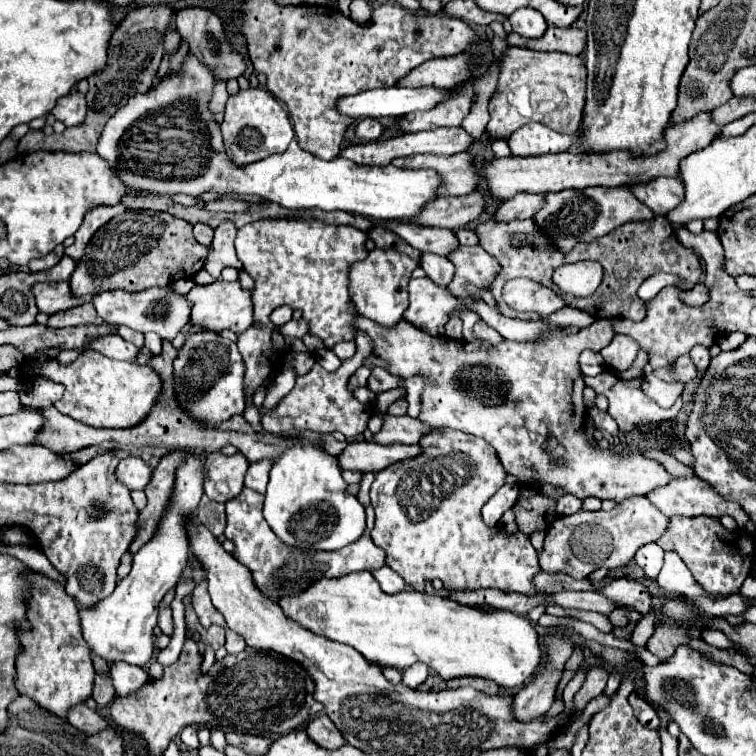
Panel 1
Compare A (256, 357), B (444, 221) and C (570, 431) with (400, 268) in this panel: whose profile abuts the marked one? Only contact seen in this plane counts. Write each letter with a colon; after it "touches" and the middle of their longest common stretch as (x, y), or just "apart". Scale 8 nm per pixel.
A: touches (349, 284)
B: apart
C: touches (379, 322)

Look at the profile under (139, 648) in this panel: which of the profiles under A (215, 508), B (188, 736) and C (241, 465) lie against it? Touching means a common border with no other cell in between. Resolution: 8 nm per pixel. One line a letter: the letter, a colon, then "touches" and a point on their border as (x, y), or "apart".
A: touches (197, 504)
B: apart
C: touches (202, 474)

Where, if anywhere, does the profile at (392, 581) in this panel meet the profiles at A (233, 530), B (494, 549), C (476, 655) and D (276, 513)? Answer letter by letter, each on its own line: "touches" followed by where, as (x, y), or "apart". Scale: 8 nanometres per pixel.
A: touches (379, 568)
B: touches (401, 577)
C: touches (385, 591)
D: apart

